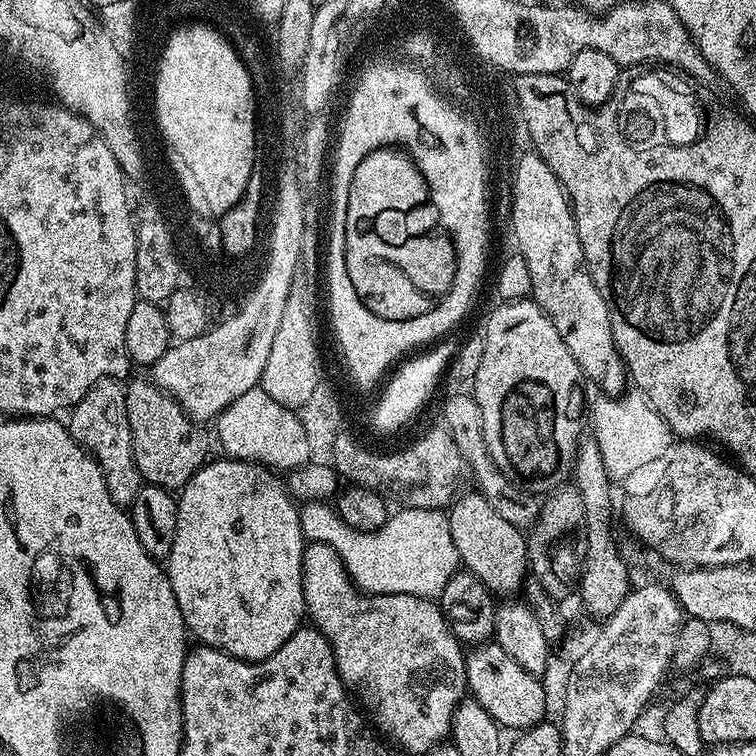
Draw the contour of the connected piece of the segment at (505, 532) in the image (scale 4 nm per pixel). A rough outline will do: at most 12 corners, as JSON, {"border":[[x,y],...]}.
{"border":[[477,490],[446,515],[461,565],[497,597],[530,570],[525,533]]}

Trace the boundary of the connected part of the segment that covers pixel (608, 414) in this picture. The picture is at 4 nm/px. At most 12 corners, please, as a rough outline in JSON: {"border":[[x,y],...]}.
{"border":[[640,393],[600,396],[592,438],[627,479],[674,437]]}

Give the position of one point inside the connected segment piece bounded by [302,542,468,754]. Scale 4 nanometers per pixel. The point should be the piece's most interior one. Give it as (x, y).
(394, 652)

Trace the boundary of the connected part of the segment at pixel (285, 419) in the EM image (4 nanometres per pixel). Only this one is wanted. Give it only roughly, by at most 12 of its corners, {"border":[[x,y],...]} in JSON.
{"border":[[261,386],[214,419],[229,460],[303,468],[311,454],[293,409]]}

